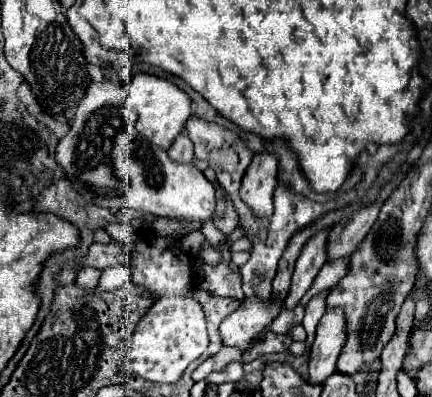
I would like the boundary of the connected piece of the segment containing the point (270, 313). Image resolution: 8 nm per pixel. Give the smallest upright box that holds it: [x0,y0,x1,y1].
[220,297,282,349]

